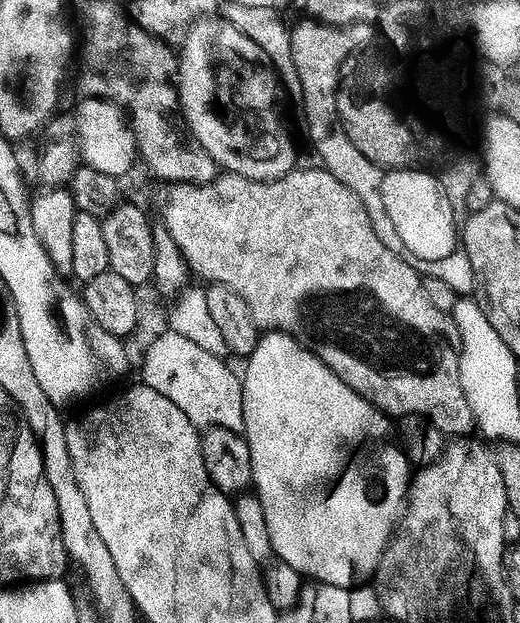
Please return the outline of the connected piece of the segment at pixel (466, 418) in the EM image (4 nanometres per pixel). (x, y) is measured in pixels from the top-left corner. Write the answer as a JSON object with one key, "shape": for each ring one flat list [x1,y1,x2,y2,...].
{"shape":[[321,167,294,169,288,175,279,176,278,179,252,179,232,173,221,173,210,183,152,182,142,185,141,195,145,199,154,199,157,202,157,207,161,210,160,226,165,227,171,241,175,241,190,272,194,276,206,279,201,280,206,284,231,289,231,293,235,293,235,297,239,297,239,301,247,305,247,313,257,326,258,332,281,331,289,335,296,343,306,347,312,355,319,357,319,361,323,361,323,365,327,365,327,369,331,369,331,373,335,373,335,377,339,377,343,385,362,395,368,403,384,411,386,416,418,415,420,419,435,425,435,429,439,429,446,437,465,437,472,432,469,430,474,430,471,405,467,405,467,397,463,397,463,385,459,381,459,344,454,335,455,328,450,316,428,303,420,285,422,276,417,274,414,267,407,265,407,261,391,253,391,249,387,249,383,241,379,241,379,233,375,233,371,225,371,217,363,201,359,201,359,197,355,197,355,193,351,193,351,189,347,189,347,185,339,181,339,177]]}

